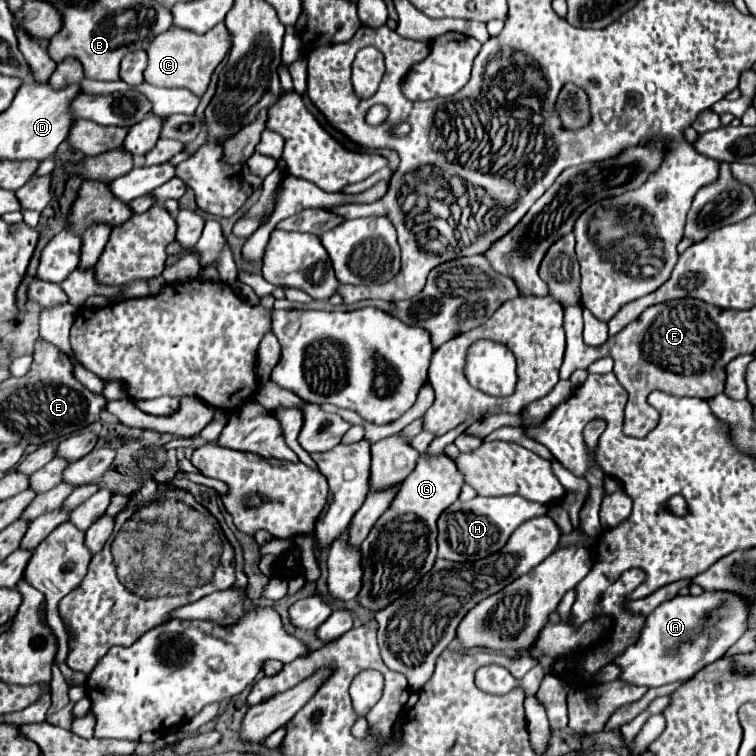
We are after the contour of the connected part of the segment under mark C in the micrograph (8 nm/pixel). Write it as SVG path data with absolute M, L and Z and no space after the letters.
M224 22L208 30L206 34L194 34L190 30L182 30L178 26L172 26L166 30L166 34L160 34L154 38L146 50L148 54L148 68L144 72L144 80L154 86L164 88L186 88L198 96L202 96L210 84L212 72L216 66L224 60L232 46L232 38Z

